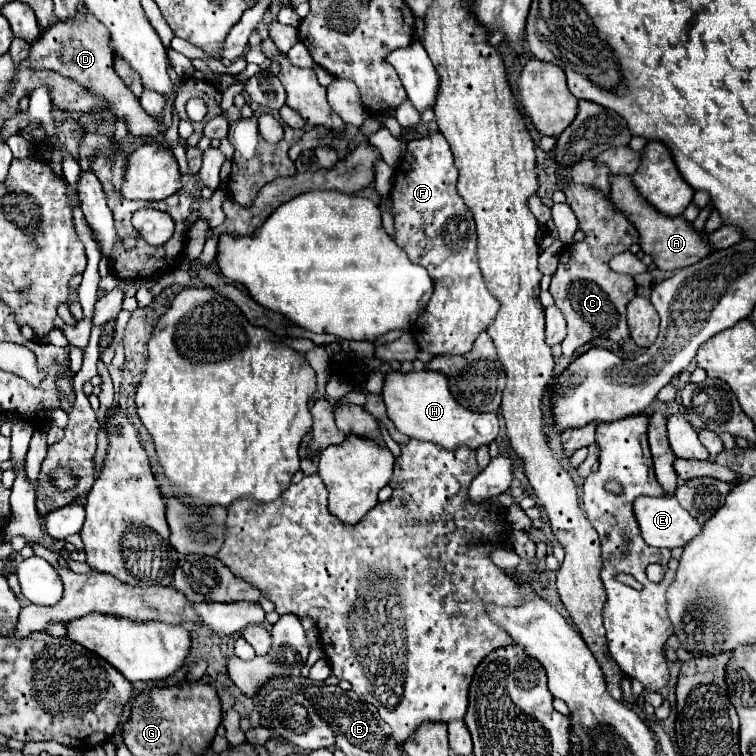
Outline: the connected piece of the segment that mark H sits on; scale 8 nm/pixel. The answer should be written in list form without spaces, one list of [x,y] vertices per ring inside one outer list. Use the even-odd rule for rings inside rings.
[[[391,370],[385,374],[385,384],[383,384],[381,396],[387,406],[387,416],[409,438],[433,442],[447,450],[455,450],[459,444],[465,444],[469,448],[479,448],[483,444],[491,444],[499,434],[497,414],[491,414],[491,412],[481,414],[481,412],[465,410],[451,396],[447,378],[443,372],[431,372],[431,370],[397,372],[397,370]]]

